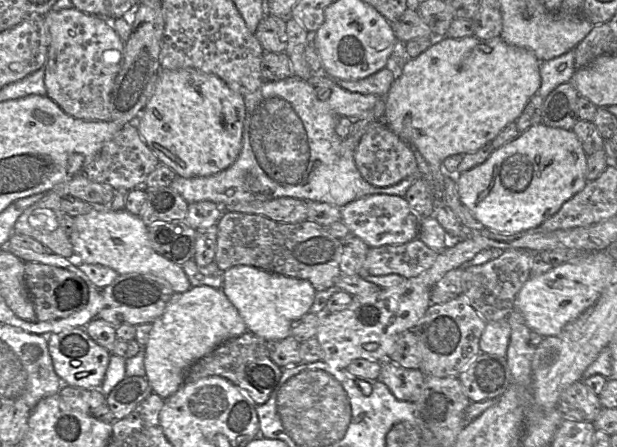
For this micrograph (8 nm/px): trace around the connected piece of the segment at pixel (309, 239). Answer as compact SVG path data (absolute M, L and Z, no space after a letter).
M223 211L217 223L217 246L214 262L225 271L233 266L253 266L268 272L308 281L316 291L324 291L336 282L341 274L339 268L342 247L340 239L333 236L325 226L310 221L285 223L252 213Z

